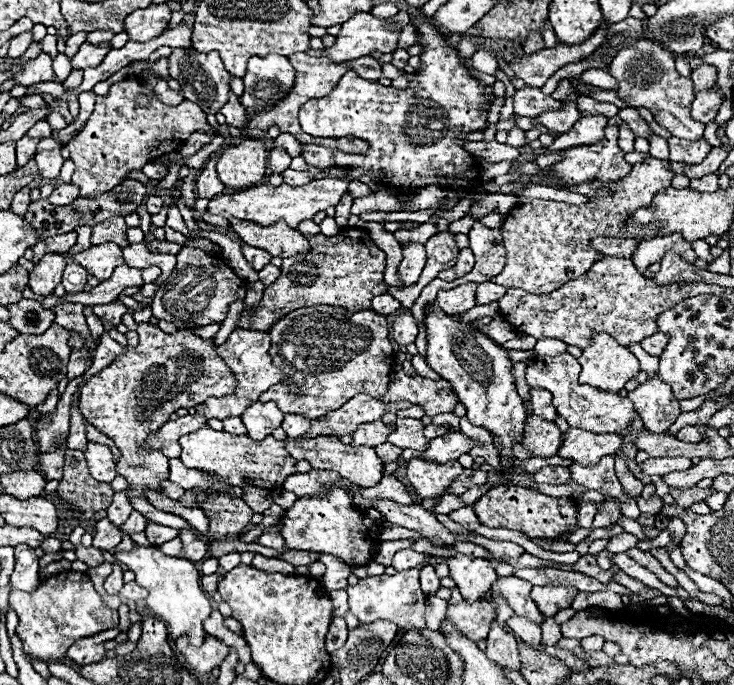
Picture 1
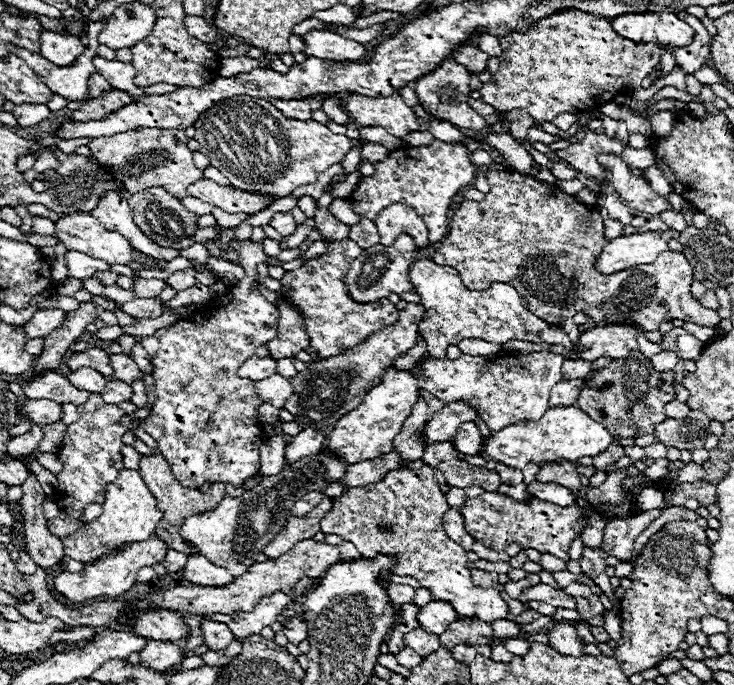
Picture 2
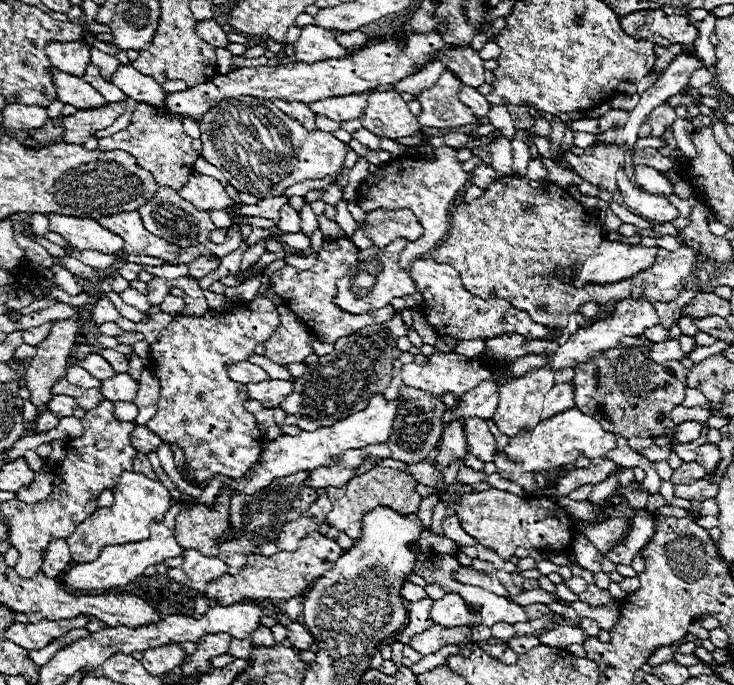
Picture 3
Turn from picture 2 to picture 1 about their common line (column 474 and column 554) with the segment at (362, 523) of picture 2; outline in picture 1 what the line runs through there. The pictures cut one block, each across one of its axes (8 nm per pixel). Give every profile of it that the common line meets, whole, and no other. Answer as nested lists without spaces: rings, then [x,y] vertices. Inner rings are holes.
[[[532,586],[532,598],[546,618],[556,616],[560,610],[570,608],[578,590],[574,586]]]

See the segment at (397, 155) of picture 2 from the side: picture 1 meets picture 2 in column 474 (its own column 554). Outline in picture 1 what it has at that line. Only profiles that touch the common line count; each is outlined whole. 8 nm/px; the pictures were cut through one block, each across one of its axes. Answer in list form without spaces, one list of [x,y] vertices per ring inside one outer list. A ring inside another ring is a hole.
[[[606,126],[606,136],[590,146],[576,146],[576,148],[568,148],[564,150],[564,160],[554,164],[550,168],[550,172],[554,174],[556,180],[568,182],[568,184],[580,184],[580,182],[590,182],[592,178],[596,180],[620,180],[624,176],[628,176],[628,172],[632,172],[632,164],[628,164],[624,160],[624,152],[618,148],[618,126]]]

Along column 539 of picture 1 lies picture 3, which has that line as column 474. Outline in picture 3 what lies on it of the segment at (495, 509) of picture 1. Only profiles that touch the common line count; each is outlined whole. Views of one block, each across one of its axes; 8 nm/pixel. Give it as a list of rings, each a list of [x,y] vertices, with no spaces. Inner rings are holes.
[[[504,490],[468,492],[458,498],[454,512],[462,528],[478,540],[478,544],[494,550],[502,560],[510,560],[516,548],[538,548],[548,552],[562,552],[572,542],[572,520],[564,508],[550,498],[516,498]]]

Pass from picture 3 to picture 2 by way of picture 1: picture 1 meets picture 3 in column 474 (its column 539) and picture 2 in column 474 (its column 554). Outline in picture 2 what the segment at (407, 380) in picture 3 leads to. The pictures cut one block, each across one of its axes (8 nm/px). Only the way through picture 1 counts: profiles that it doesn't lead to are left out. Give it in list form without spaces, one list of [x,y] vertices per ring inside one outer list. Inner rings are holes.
[[[530,352],[530,354],[520,354],[520,356],[510,356],[510,354],[498,354],[494,358],[490,356],[468,356],[462,354],[456,360],[428,360],[424,364],[416,364],[412,370],[418,376],[418,386],[442,402],[468,402],[472,408],[476,408],[478,416],[488,424],[492,432],[498,432],[510,424],[522,422],[524,420],[537,421],[548,409],[548,400],[551,388],[562,378],[562,364],[564,358],[560,354],[552,352]]]

